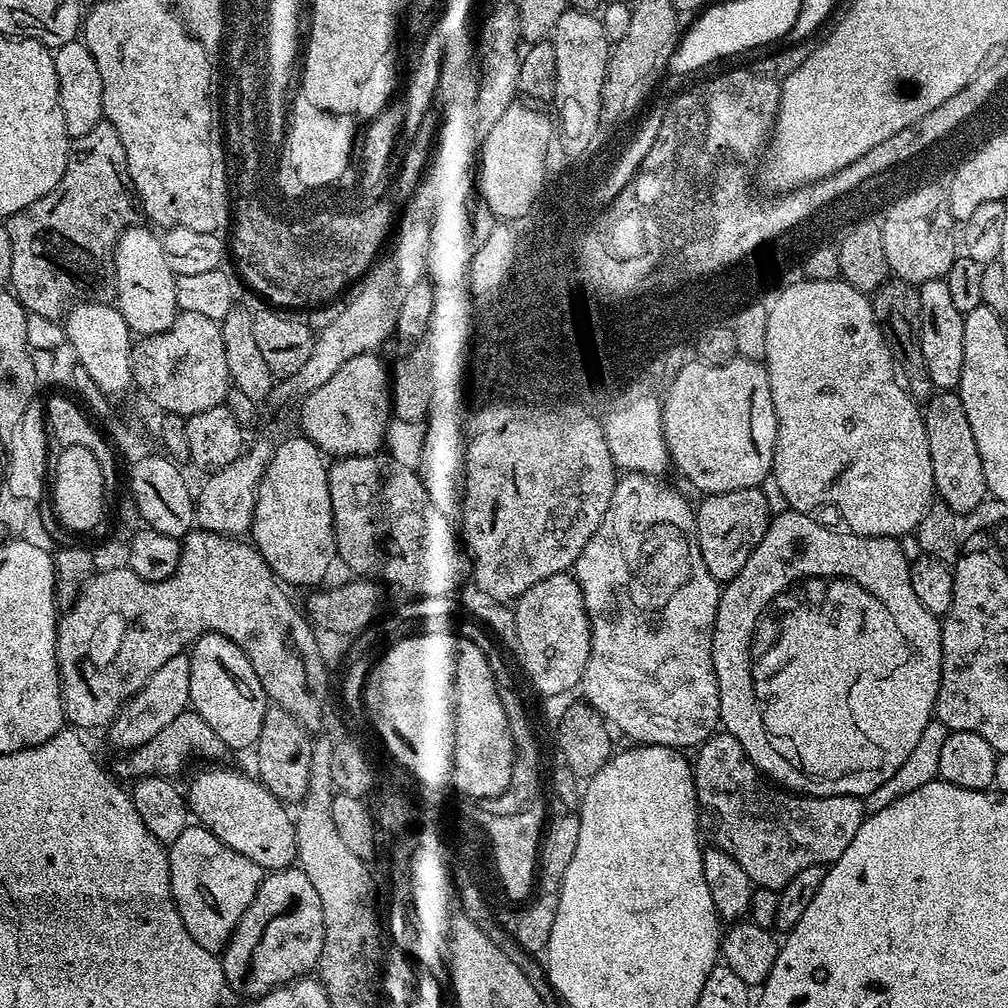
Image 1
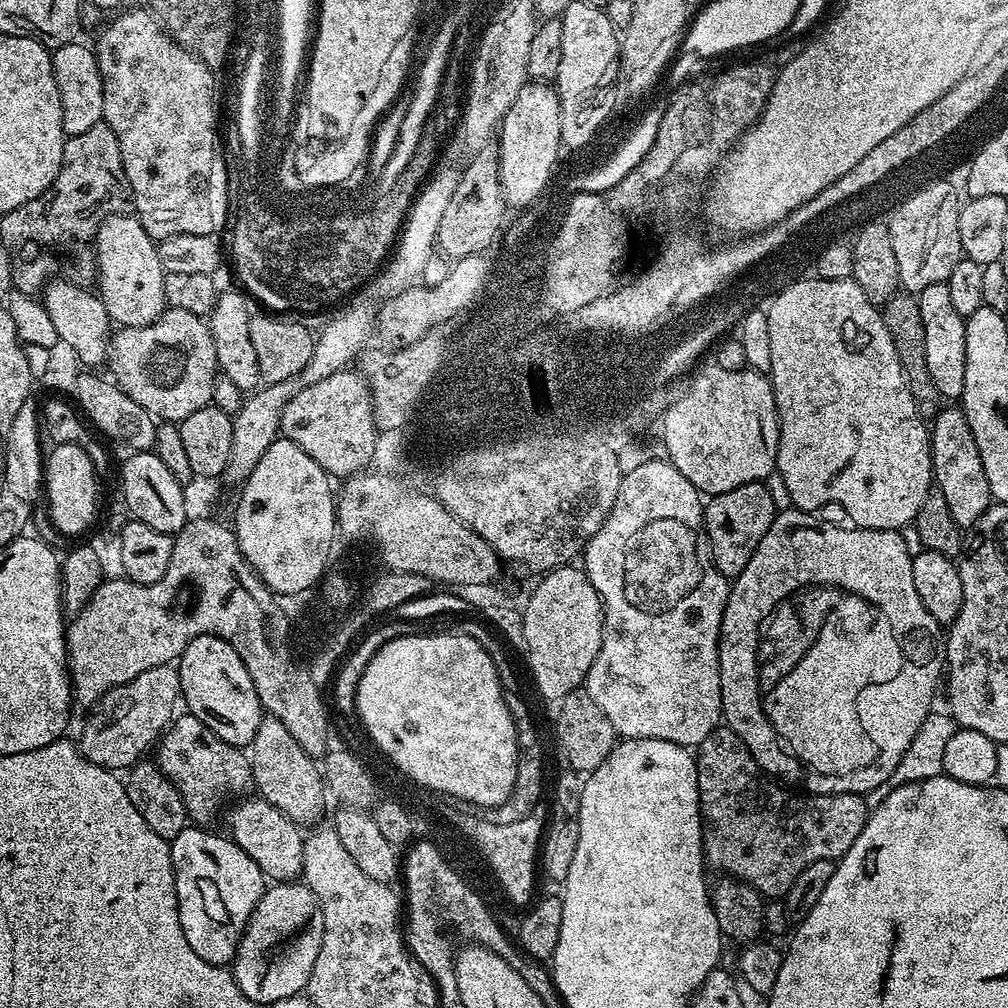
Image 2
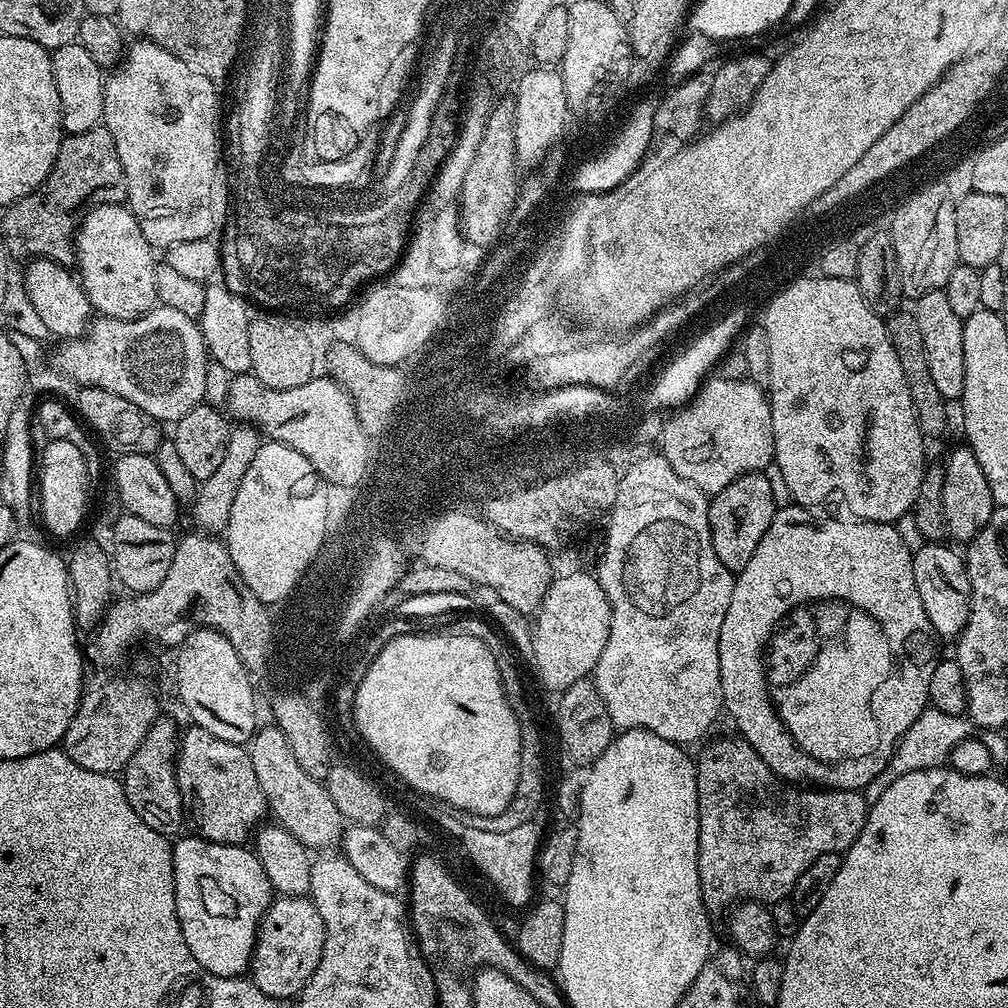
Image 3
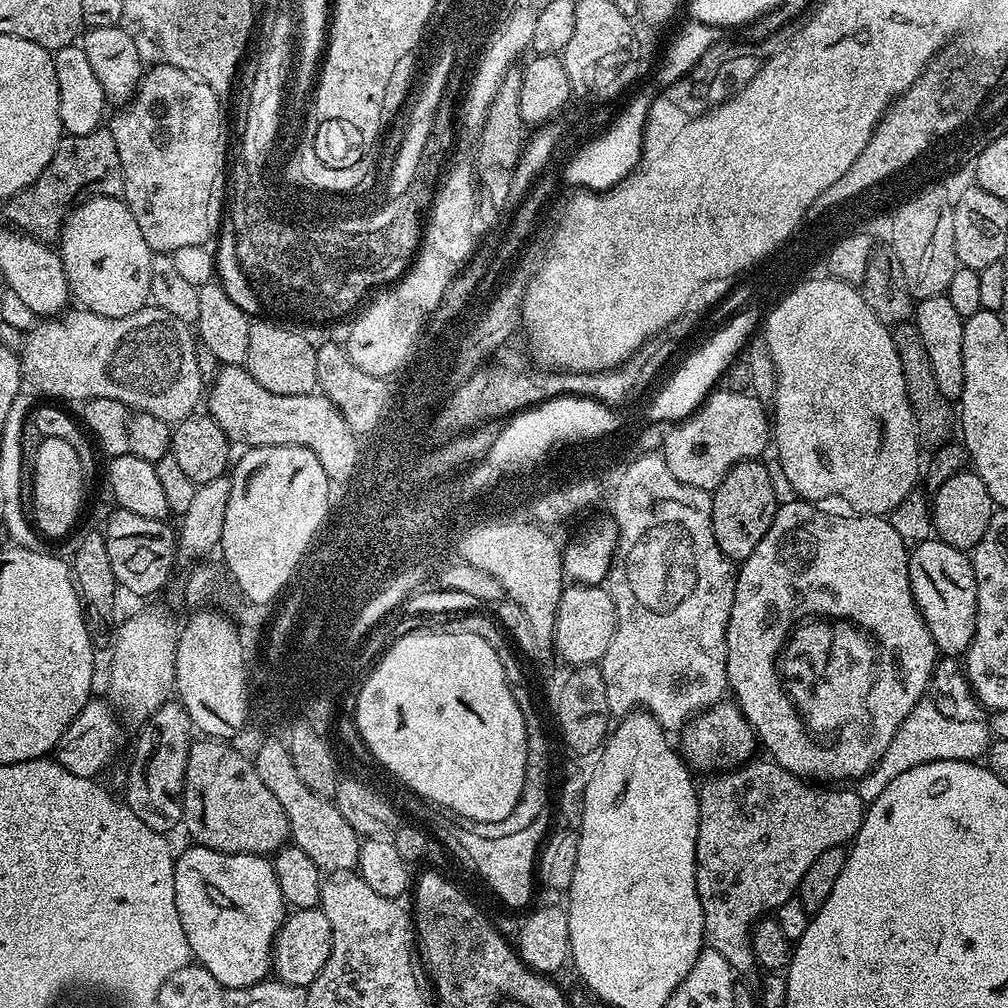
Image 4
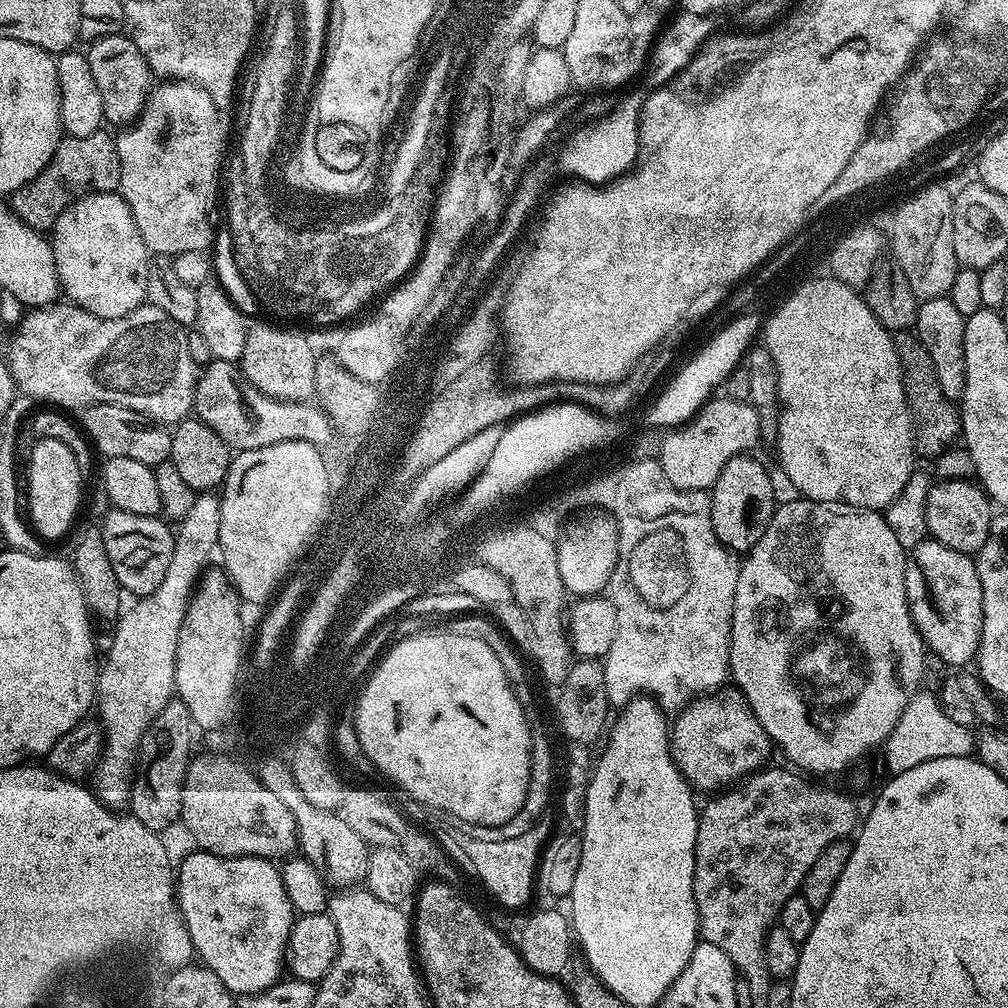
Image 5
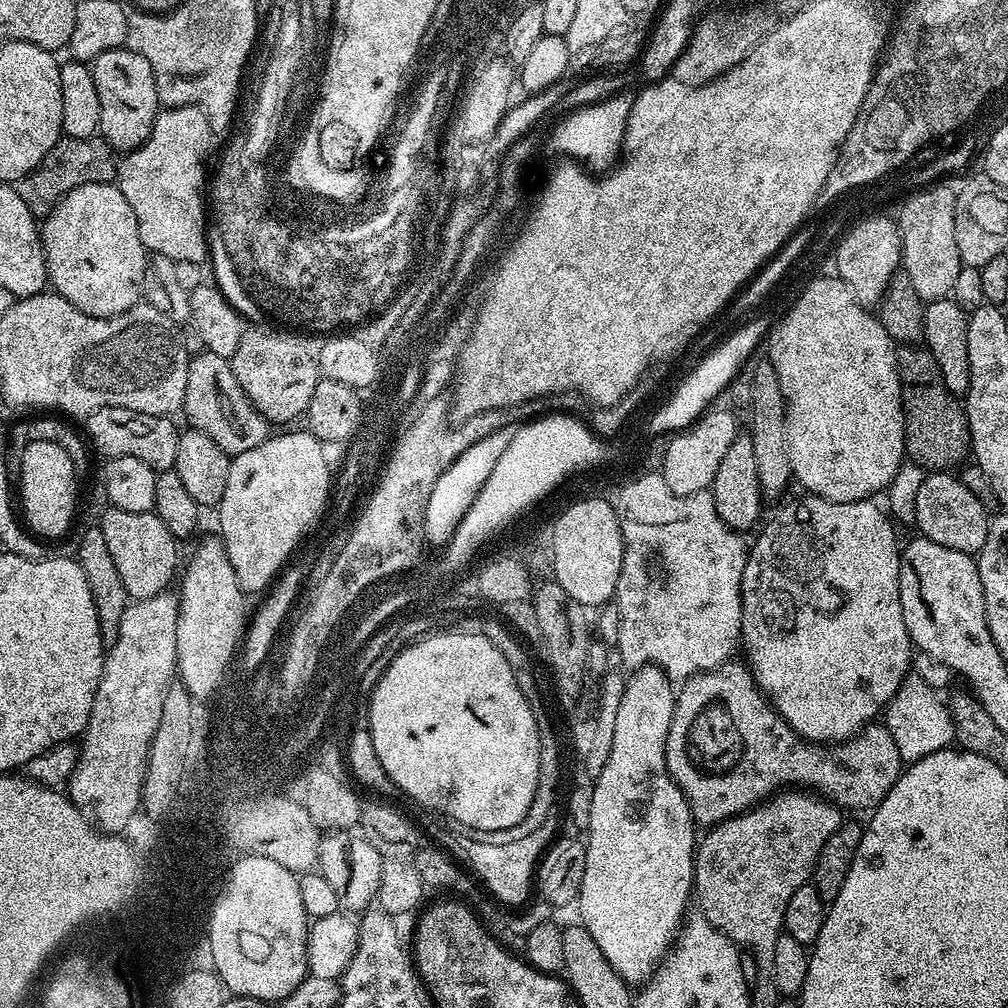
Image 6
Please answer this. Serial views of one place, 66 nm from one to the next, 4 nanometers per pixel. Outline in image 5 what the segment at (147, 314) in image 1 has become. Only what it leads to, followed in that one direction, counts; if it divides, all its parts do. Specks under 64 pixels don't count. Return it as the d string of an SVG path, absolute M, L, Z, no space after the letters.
M93 192L72 201L52 225L50 243L63 295L68 295L65 297L76 307L98 318L122 318L147 301L146 278L150 253L142 242L142 234L138 234L134 214L130 214L130 206L126 206L123 196L116 192Z

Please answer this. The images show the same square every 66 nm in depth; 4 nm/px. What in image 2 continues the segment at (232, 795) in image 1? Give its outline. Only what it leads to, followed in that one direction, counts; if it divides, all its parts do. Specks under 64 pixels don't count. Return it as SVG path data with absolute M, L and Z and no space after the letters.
M259 798L243 800L236 802L241 804L234 805L232 813L228 816L227 831L232 841L242 850L246 850L246 854L250 854L254 862L258 862L269 881L299 881L304 870L305 833L301 825L295 824L289 816L282 814L282 810L278 810L270 802Z

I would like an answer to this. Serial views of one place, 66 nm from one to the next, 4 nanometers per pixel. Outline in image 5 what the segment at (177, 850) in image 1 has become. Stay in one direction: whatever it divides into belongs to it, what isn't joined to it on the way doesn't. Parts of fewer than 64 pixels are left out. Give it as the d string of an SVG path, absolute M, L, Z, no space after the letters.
M192 850L178 864L178 912L180 916L184 915L183 927L190 934L199 963L212 970L231 993L264 992L281 979L280 967L283 969L286 964L294 913L286 894L286 886L280 877L280 868L271 859L216 856L212 852Z

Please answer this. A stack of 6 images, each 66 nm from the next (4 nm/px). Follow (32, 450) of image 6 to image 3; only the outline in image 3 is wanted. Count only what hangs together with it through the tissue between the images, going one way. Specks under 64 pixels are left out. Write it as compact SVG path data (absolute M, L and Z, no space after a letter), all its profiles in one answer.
M48 440L44 453L39 453L38 466L38 502L40 498L40 516L44 524L56 536L68 536L80 528L84 515L88 512L88 475L90 469L82 450L65 440Z

